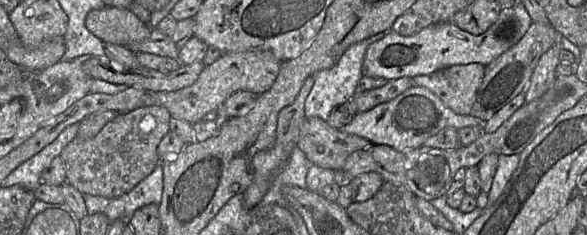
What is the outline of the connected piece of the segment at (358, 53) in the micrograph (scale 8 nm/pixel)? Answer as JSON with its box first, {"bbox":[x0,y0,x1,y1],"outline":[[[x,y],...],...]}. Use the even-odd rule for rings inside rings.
{"bbox":[305,31,388,120],"outline":[[[388,31],[380,32],[351,45],[335,66],[314,74],[314,83],[305,101],[306,119],[316,117],[326,120],[334,107],[353,98],[356,86],[363,76],[362,66],[367,48],[369,45],[382,39],[387,33]]]}

